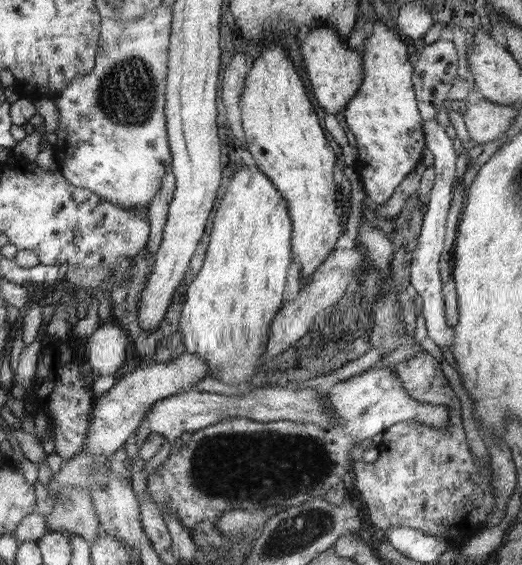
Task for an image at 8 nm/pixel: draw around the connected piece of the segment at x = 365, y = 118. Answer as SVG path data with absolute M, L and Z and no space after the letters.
M376 20L372 35L365 40L362 48L362 58L365 59L364 79L360 91L345 108L344 117L348 129L356 136L355 147L359 151L356 172L365 195L380 205L392 197L393 191L402 180L420 163L422 149L425 148L425 133L422 133L422 116L416 90L412 89L412 73L415 71L412 71L412 63L408 61L408 51L402 39L394 31L390 31L382 21Z

